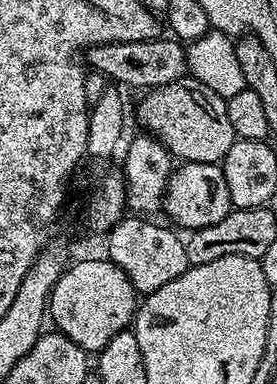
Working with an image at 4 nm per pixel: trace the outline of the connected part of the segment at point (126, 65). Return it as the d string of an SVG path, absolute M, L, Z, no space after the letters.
M168 36L148 41L95 44L87 49L84 58L91 69L102 73L109 81L139 90L158 89L164 84L181 81L188 72L185 45Z

